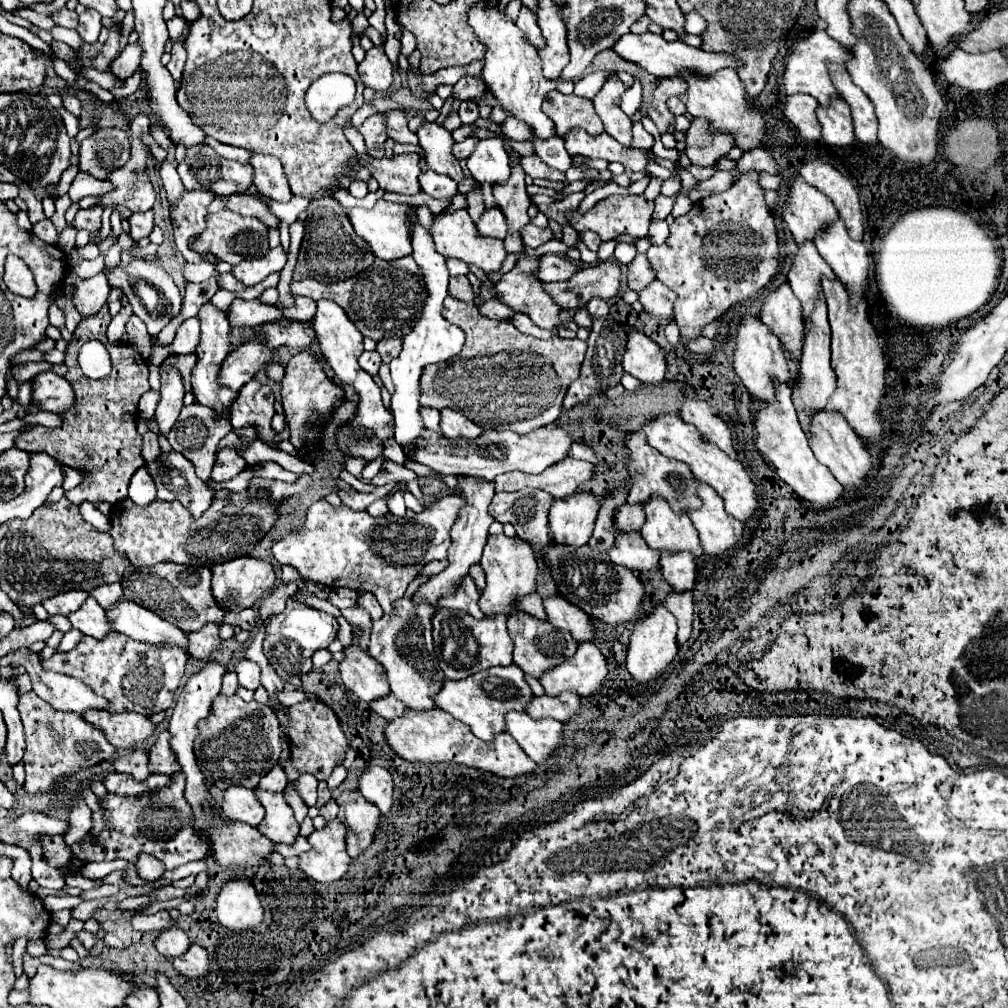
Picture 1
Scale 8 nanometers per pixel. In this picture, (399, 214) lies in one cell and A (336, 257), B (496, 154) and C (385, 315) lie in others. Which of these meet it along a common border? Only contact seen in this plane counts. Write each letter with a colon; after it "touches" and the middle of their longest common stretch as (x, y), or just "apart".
A: touches (358, 235)
B: apart
C: touches (392, 259)

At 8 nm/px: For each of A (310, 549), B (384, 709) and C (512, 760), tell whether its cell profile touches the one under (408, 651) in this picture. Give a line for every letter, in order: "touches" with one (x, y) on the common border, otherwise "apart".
A: touches (392, 605)
B: touches (399, 699)
C: touches (420, 710)

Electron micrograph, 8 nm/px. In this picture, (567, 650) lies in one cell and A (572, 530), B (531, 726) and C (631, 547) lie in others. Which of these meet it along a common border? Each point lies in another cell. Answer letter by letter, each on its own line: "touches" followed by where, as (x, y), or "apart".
A: apart
B: apart
C: apart

